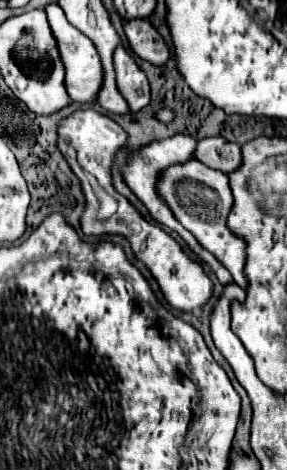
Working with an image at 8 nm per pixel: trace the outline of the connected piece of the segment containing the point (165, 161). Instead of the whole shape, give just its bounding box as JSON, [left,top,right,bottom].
[122,135,232,285]

